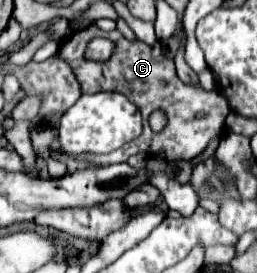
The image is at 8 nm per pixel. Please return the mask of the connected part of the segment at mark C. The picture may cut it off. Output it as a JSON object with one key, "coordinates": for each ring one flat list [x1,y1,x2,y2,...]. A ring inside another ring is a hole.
{"coordinates":[[90,25,88,29,76,31,66,43,62,43,58,53,60,53,60,57,66,57,66,61,72,65,72,69,82,85,82,93,120,91,140,107,140,113,144,117,144,133,136,141,130,141,128,145,120,147,118,151,112,151,110,155,80,157,80,161,86,161,92,165,112,165,112,163,124,163,134,153,158,153,160,149,166,151,166,157,198,157,200,153,206,151,206,147,210,145,212,139,216,139,224,133,224,117,230,111,224,97,220,97,216,91,194,89,186,83,182,83,176,77,174,61,168,61,164,57,160,43,156,47,148,47,142,41,130,43,124,39,124,35,120,31,104,33,96,25],[94,37,110,39,116,45,114,53,108,61,98,63,98,61,88,61,84,57,84,51,86,51,90,39,94,39],[178,97,186,97,186,99,178,99],[156,109,162,109,166,113,166,119,168,119,162,133,152,131,150,123,148,123,150,115],[198,111,206,111,206,117,198,119,196,117]]}

